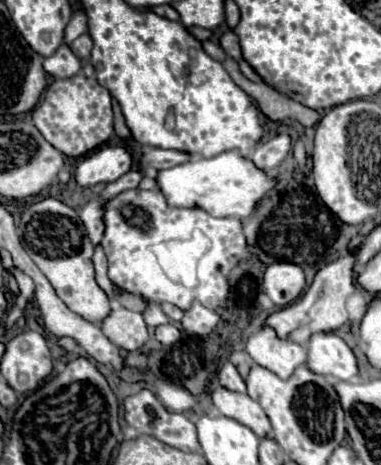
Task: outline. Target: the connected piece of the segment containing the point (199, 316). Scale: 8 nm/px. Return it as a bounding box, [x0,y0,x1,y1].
[181,303,219,335]

